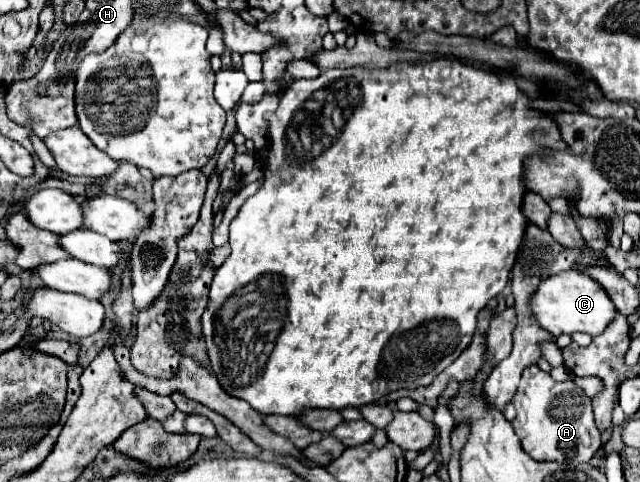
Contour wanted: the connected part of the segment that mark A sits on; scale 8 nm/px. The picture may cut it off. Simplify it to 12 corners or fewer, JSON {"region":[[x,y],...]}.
{"region":[[522,372],[514,432],[534,460],[582,464],[600,450],[574,380]]}

